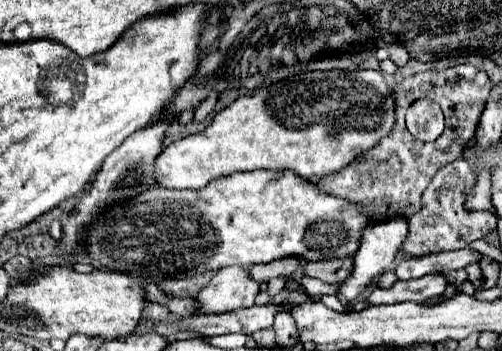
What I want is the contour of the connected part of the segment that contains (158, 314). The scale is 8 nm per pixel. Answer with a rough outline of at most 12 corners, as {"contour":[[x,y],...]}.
{"contour":[[148,302],[142,320],[166,320],[166,306]]}

